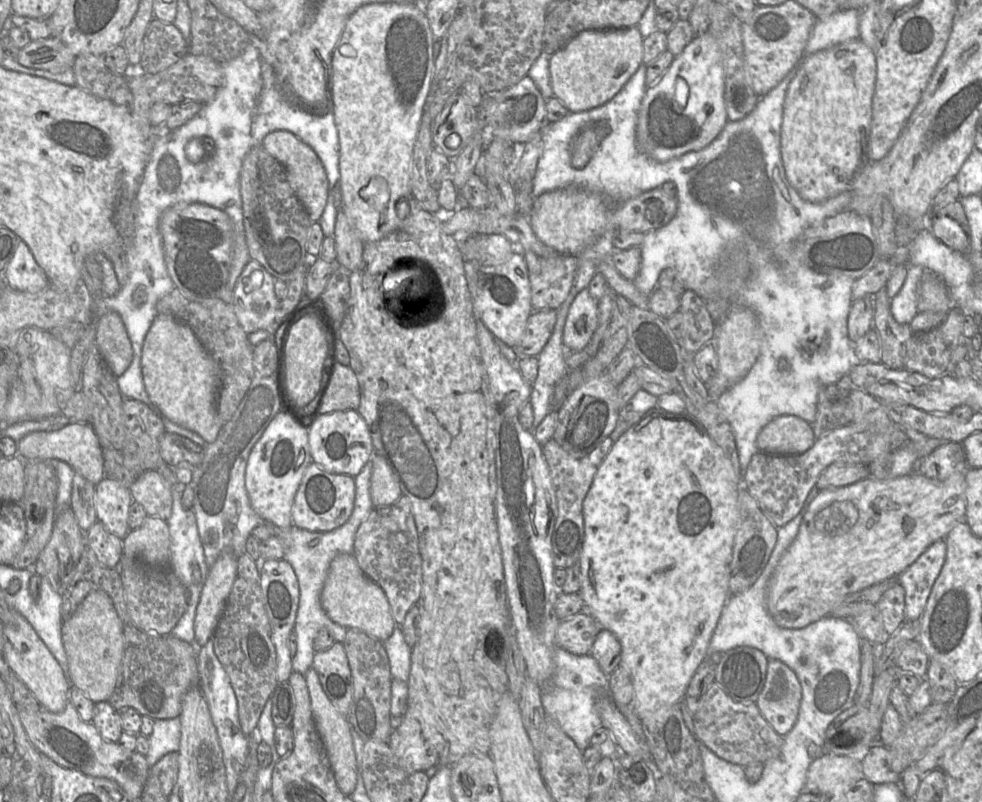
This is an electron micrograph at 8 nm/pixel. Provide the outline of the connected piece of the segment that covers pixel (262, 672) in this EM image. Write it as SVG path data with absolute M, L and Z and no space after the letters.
M236 577L213 641L215 654L228 674L237 698L242 732L249 736L278 684L276 650L259 581Z

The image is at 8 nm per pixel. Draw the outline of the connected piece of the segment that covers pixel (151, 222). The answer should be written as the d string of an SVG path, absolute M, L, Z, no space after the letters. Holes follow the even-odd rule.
M250 34L250 42L238 57L221 64L224 83L214 100L204 104L201 111L179 128L169 130L154 138L153 148L141 179L135 199L134 232L126 241L128 266L127 282L115 296L96 298L92 303L92 320L98 320L110 311L117 312L131 342L133 357L127 370L117 377L121 394L127 399L146 404L160 417L159 408L150 400L145 389L141 357L145 337L157 316L156 304L175 285L165 263L159 221L162 213L179 203L202 203L224 211L232 221L234 238L230 258L230 273L226 289L234 285L251 260L244 231L240 172L247 152L262 145L264 137L276 130L293 133L308 144L322 162L328 178L328 198L319 219L325 237L334 236L338 209L335 206L334 186L340 179L340 145L333 112L324 117L312 117L293 107L284 98L271 65L271 53L264 38ZM193 138L208 141L206 157L199 163L188 160L186 144Z

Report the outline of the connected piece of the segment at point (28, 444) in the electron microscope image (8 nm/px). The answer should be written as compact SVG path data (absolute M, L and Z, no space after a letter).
M71 422L57 430L32 432L17 443L17 456L25 460L61 460L95 486L105 477L99 437L88 422Z

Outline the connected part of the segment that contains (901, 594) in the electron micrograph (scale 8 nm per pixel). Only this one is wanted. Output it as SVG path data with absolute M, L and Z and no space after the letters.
M895 583L887 589L876 604L883 619L884 630L888 636L892 635L905 621L905 591Z

